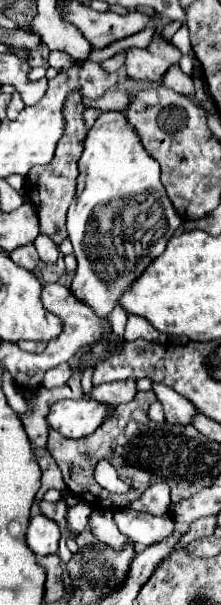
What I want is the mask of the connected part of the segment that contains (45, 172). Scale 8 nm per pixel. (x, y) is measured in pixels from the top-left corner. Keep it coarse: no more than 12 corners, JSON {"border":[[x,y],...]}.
{"border":[[65,103],[65,133],[49,165],[25,177],[39,229],[57,245],[75,197],[87,107]]}

